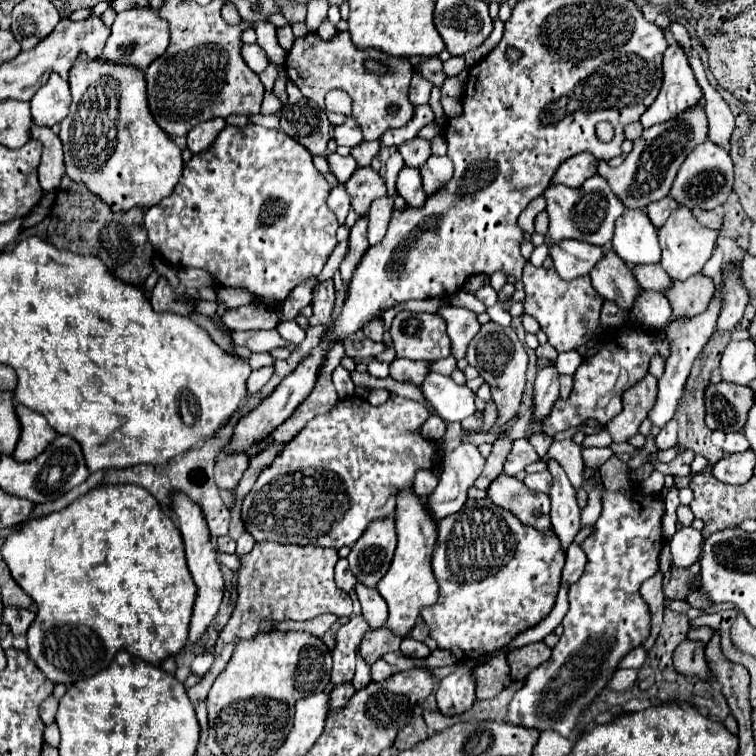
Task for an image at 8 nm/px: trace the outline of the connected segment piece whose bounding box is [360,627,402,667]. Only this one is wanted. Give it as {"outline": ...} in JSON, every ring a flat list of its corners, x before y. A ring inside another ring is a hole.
{"outline":[[380,627,376,631,368,631,362,639,360,655,366,661,366,665,372,667,378,659,382,659,382,655,386,655,390,651,398,651,400,641,402,639,394,637,386,627]]}

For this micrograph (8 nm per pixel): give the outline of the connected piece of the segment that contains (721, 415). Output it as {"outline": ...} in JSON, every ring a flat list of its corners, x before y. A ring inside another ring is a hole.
{"outline":[[716,383,706,389,706,425,716,431,744,431,746,415,754,405,754,391,746,385]]}

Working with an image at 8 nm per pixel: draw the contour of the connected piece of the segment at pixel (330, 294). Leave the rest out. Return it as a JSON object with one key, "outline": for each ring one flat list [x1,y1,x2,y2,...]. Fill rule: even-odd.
{"outline":[[322,281,316,285,314,289,314,299,312,299,312,317,308,319,310,325,324,325,326,319,330,317,330,311,334,307,334,299,336,299,336,293,334,293,334,285,332,281]]}

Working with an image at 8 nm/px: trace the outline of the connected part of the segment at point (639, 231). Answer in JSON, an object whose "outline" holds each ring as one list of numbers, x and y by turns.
{"outline":[[638,209,624,211,616,219,616,231,612,239,614,253,628,265,660,263,660,245,656,229,648,215]]}

